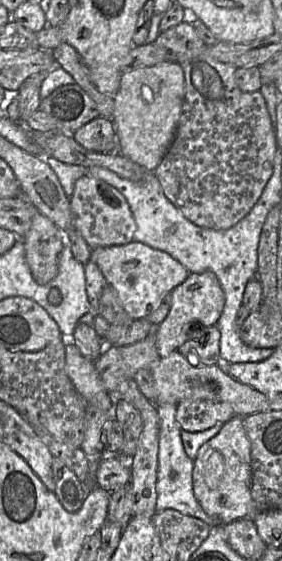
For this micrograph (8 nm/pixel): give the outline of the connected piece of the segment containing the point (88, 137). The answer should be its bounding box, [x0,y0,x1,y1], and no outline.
[73,116,117,153]

